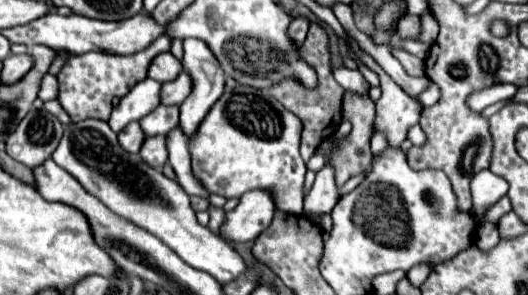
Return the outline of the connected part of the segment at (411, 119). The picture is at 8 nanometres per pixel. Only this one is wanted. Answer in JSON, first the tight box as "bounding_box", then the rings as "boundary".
{"bounding_box":[349,36,421,147],"boundary":[[[349,36],[352,49],[359,57],[361,63],[365,63],[371,71],[375,71],[381,79],[381,97],[377,101],[377,117],[375,117],[375,131],[387,133],[389,145],[399,147],[399,143],[407,137],[407,129],[419,123],[421,105],[405,95],[405,91],[373,61],[371,55],[365,55],[357,43]]]}

